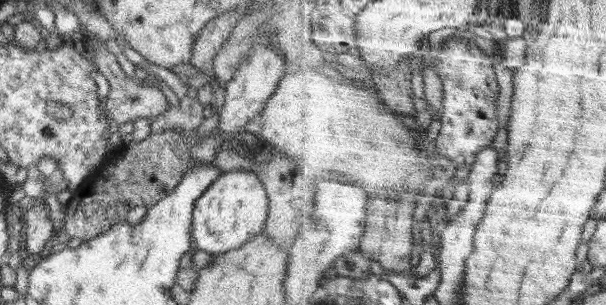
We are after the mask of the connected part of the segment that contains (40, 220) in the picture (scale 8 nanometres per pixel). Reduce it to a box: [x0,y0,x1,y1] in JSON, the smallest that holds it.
[24,203,54,253]

